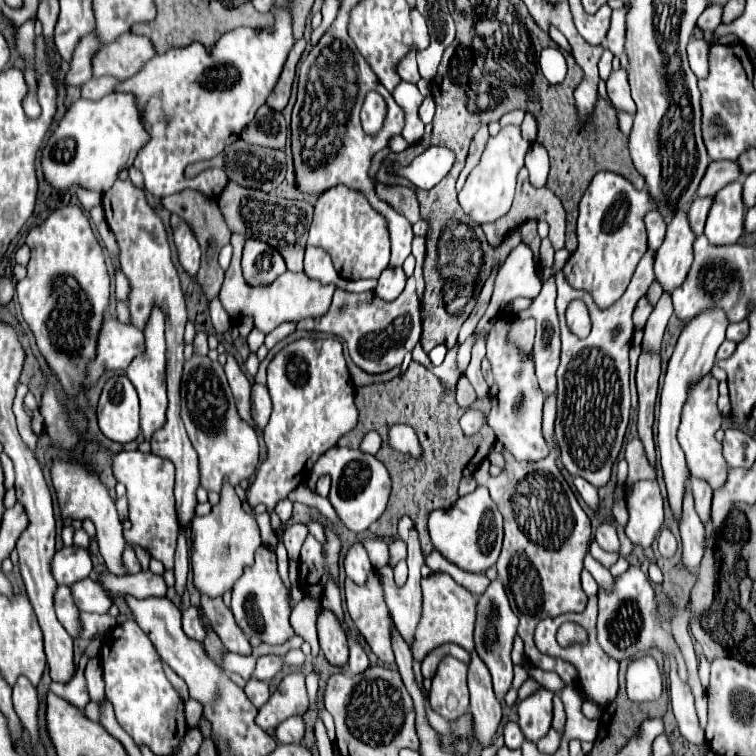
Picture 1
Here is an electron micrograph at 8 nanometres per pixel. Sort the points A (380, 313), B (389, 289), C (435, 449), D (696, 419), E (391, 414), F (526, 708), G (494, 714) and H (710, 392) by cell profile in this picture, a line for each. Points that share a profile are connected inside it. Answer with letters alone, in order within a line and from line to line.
A
B
C E
D H
F
G

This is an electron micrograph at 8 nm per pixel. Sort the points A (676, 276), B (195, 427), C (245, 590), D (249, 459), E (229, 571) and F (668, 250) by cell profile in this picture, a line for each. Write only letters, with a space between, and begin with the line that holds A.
A F
B D
C
E

